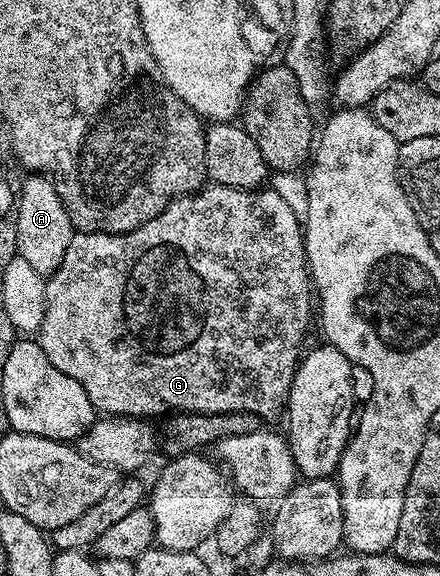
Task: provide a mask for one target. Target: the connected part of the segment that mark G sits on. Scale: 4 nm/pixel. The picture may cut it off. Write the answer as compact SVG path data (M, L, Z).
M209 183L190 196L173 200L162 214L129 232L77 231L73 234L70 246L66 246L66 255L62 257L62 266L47 277L44 285L44 317L40 323L38 343L42 350L46 350L46 358L50 358L62 374L70 374L70 378L86 390L86 398L90 398L97 413L112 418L152 418L148 416L160 416L163 412L197 412L207 416L252 412L261 421L268 422L285 411L296 365L305 347L304 331L308 328L311 312L313 315L314 288L310 283L308 259L304 253L302 220L274 191L247 192L241 188Z

